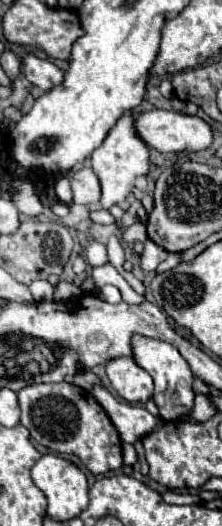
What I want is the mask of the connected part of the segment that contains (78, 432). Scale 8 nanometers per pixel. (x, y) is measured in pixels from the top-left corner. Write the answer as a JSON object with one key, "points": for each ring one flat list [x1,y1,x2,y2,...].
{"points":[[31,384,19,392,21,424,29,430,31,438,57,454,73,454,93,474,105,474,123,466,121,440,99,402,83,388,59,384]]}

